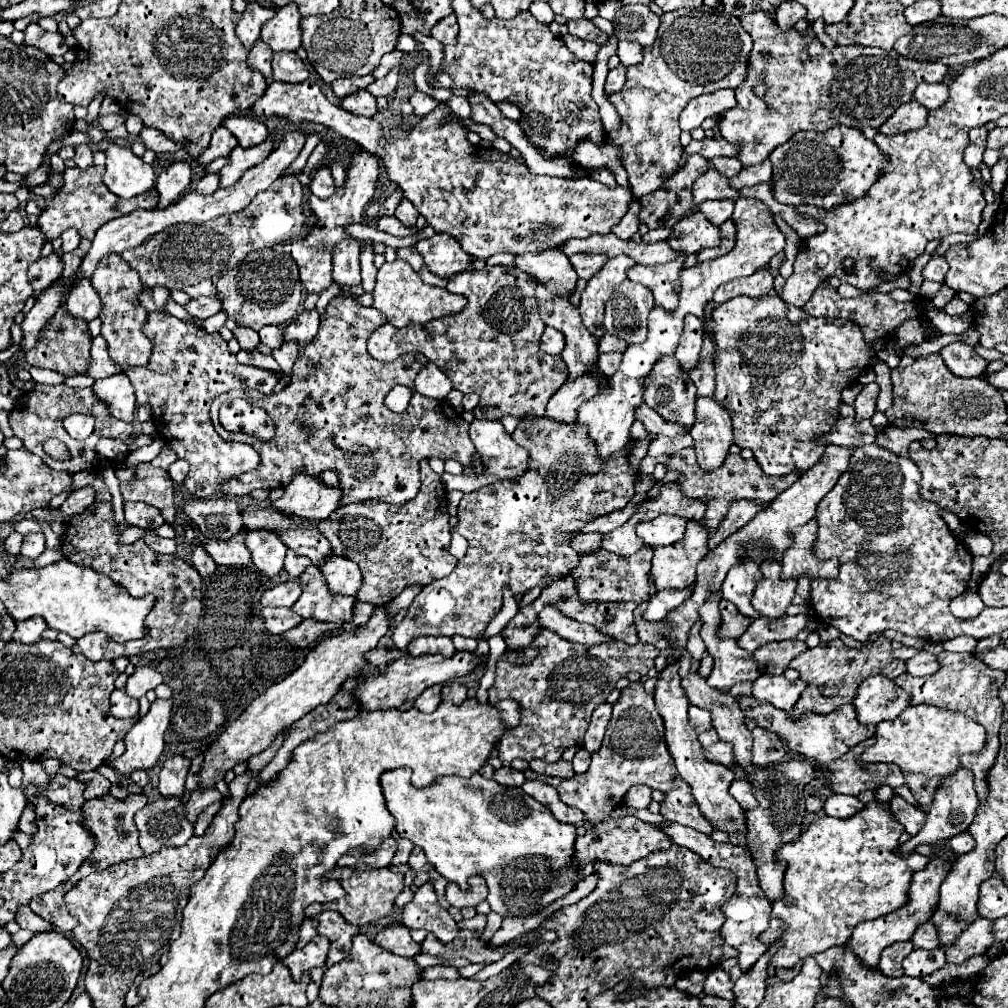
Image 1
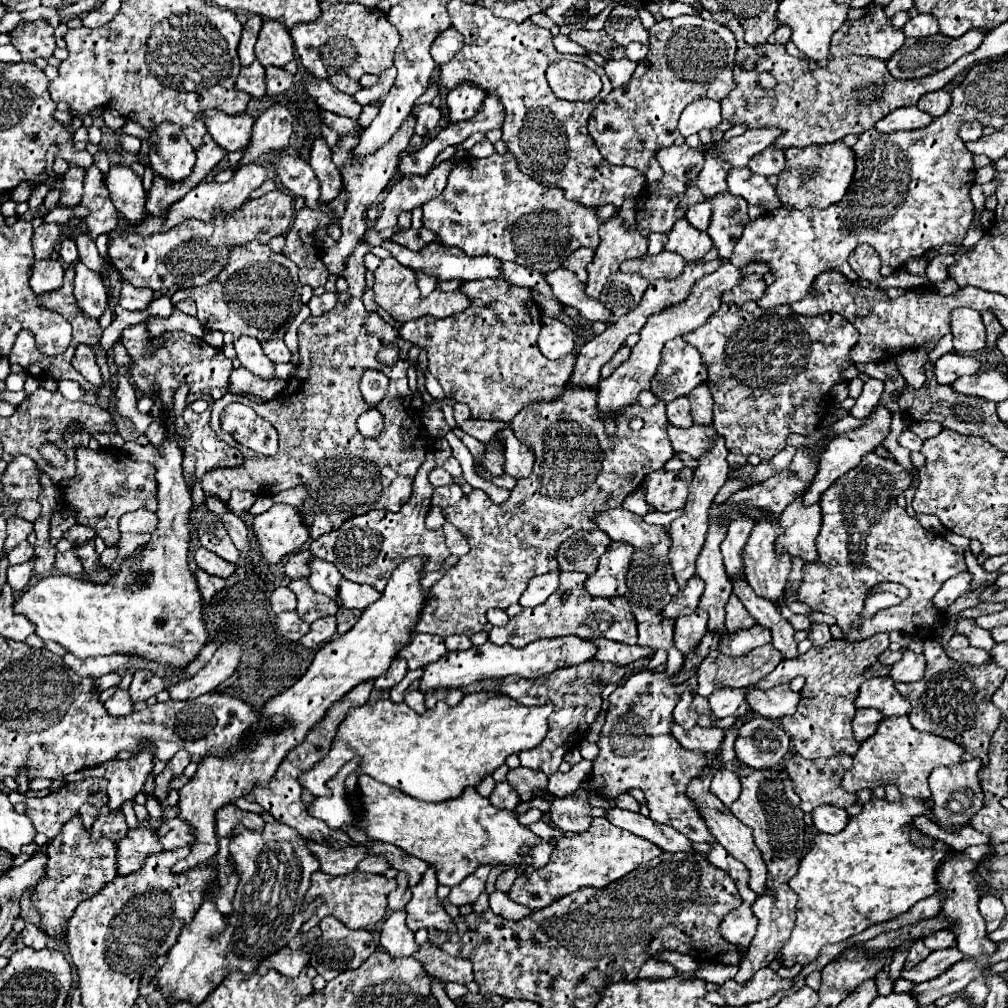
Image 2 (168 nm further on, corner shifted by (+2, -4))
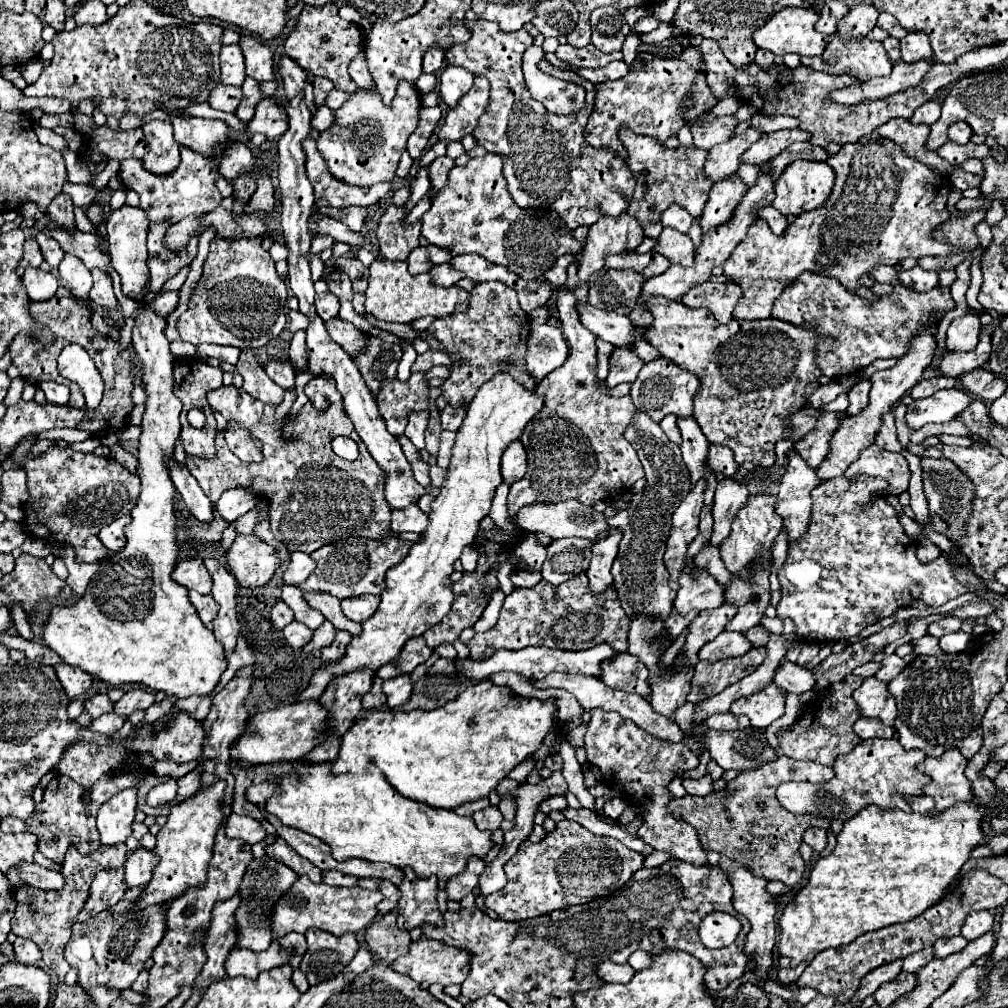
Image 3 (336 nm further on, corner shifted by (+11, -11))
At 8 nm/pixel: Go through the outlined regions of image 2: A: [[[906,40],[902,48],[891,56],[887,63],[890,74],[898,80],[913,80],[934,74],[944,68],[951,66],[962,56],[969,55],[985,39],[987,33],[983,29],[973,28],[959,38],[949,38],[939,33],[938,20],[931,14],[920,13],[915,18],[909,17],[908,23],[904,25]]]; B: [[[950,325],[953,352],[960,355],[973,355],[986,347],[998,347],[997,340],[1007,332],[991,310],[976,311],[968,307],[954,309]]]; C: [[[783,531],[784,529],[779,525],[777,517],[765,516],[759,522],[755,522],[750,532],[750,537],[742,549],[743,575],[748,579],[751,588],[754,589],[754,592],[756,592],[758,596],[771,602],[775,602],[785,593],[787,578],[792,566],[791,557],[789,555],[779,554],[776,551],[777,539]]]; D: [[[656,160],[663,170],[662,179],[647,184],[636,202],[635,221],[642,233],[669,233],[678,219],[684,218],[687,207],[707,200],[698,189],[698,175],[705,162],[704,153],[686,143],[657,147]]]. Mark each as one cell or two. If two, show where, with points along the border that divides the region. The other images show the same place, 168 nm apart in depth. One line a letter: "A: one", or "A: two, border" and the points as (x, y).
A: two, border (939, 33), (919, 39), (906, 37)
B: two, border (981, 311), (985, 329), (987, 346)
C: one
D: one

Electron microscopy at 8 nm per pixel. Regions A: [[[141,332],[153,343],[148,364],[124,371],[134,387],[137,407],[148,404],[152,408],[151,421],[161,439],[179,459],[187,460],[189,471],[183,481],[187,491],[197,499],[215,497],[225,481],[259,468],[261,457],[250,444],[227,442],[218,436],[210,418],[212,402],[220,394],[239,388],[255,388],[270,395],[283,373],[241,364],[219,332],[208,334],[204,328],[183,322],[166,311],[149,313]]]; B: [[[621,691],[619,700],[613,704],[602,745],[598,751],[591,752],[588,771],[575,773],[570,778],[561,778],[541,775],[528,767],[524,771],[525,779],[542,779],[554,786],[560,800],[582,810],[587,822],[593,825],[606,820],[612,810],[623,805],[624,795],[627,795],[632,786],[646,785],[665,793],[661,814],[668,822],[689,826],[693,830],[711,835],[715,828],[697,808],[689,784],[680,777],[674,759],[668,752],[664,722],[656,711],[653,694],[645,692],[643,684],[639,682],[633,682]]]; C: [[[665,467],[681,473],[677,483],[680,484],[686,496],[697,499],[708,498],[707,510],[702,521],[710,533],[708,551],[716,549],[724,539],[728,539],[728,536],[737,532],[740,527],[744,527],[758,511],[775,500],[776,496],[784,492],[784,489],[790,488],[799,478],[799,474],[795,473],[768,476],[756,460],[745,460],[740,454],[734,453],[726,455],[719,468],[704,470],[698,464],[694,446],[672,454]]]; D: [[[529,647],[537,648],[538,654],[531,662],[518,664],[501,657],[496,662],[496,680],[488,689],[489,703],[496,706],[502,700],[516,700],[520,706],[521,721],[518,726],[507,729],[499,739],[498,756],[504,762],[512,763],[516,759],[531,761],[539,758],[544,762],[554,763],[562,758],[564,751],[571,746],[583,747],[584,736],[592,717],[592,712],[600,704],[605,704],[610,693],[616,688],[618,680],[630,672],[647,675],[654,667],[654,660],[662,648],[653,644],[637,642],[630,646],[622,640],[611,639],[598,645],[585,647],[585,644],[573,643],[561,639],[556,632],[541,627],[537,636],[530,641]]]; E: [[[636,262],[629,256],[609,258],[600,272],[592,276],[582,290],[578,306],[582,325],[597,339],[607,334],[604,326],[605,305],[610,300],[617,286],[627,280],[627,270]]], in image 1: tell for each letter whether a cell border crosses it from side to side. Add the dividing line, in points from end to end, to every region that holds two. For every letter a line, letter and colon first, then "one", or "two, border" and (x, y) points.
A: one
B: one
C: two, border (762, 507), (750, 499), (736, 500), (728, 507), (718, 527), (710, 534)
D: one
E: one

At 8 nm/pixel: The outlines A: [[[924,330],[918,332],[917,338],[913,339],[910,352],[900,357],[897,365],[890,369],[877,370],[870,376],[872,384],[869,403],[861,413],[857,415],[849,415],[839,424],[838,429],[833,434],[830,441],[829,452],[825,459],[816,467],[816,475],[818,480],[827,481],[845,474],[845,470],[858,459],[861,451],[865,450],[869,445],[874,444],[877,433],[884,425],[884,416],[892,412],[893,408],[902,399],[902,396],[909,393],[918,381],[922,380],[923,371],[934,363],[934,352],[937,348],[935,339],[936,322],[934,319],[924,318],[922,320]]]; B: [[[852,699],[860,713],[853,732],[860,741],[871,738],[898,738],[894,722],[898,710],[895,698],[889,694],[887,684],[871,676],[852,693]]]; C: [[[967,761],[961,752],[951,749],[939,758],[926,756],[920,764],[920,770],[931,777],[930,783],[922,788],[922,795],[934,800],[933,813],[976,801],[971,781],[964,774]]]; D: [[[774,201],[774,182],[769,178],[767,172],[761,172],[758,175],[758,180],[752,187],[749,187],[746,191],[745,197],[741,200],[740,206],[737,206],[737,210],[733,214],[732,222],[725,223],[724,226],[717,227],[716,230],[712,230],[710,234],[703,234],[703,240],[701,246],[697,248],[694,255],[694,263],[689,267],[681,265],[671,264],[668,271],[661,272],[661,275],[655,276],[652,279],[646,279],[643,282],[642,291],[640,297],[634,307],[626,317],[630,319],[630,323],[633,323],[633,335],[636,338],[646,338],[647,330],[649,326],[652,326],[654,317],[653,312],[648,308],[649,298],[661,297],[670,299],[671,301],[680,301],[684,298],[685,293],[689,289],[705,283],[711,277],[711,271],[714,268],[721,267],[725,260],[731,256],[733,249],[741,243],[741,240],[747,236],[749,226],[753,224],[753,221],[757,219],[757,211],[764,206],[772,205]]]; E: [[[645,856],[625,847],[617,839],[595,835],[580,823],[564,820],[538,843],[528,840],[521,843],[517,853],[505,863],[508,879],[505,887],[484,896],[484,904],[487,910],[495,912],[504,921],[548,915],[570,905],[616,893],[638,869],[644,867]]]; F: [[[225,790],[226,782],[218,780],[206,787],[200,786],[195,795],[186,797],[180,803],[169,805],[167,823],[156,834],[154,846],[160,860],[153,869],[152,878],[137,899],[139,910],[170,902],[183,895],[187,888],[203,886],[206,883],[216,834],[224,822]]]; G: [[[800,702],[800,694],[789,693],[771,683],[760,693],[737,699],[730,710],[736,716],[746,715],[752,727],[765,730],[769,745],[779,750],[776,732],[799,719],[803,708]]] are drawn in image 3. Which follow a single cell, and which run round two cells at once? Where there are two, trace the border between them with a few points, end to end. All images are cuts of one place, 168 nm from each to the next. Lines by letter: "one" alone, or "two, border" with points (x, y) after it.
A: one
B: two, border (860, 717), (875, 717), (884, 724), (893, 726)
C: one
D: one
E: one
F: one
G: two, border (788, 692), (784, 698), (783, 714), (764, 729)

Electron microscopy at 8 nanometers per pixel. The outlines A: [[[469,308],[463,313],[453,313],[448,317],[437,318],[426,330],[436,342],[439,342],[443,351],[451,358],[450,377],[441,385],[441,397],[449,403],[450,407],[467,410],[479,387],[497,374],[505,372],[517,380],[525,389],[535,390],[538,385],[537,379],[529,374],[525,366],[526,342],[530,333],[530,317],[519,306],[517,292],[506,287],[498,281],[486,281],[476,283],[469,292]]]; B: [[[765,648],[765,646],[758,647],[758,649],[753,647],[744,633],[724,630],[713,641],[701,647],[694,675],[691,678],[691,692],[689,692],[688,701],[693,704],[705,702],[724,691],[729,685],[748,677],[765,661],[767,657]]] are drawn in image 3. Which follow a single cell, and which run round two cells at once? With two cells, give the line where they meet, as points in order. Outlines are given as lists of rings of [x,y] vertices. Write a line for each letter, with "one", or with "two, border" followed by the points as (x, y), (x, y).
A: one
B: two, border (752, 647), (743, 654), (731, 658), (714, 661), (698, 660)

